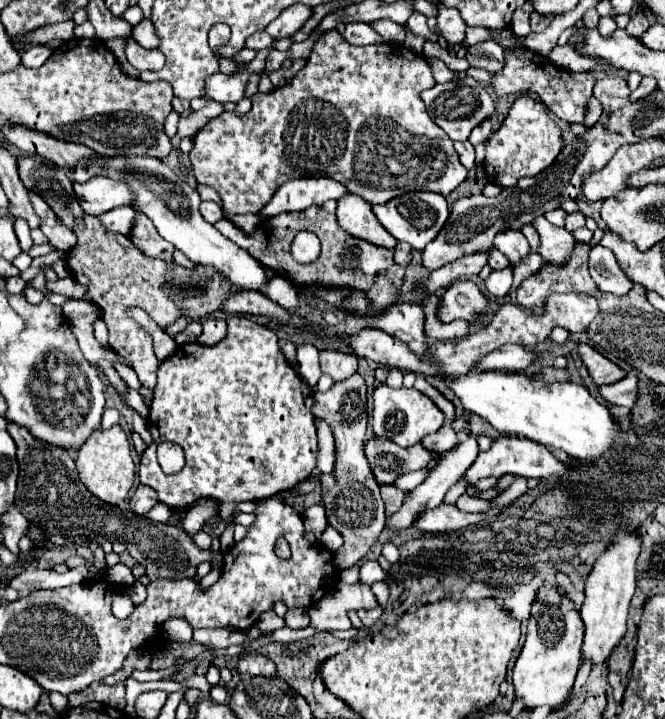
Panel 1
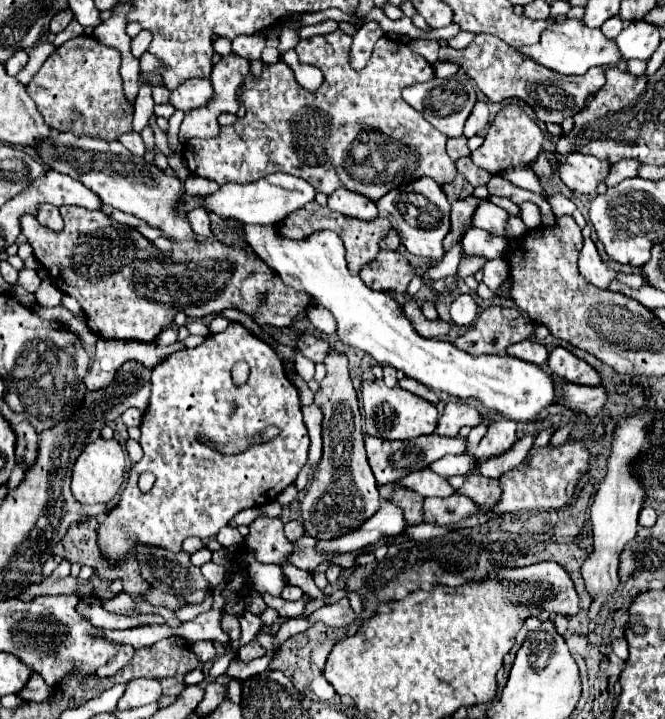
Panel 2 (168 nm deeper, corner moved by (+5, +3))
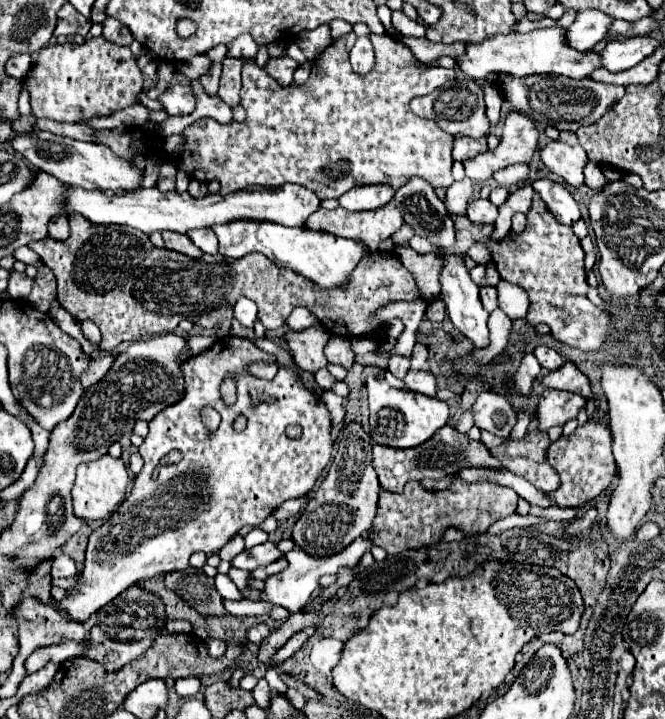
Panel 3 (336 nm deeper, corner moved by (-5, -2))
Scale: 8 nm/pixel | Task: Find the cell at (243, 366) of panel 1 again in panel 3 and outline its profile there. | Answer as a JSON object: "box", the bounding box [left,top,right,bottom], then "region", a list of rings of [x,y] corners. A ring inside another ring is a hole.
{"box":[59,335,331,621],"region":[[[227,335],[223,339],[217,339],[217,343],[187,359],[181,365],[181,373],[185,379],[185,393],[183,397],[165,407],[159,415],[155,415],[153,421],[149,421],[149,435],[145,437],[143,445],[139,447],[139,455],[143,457],[145,465],[141,473],[133,481],[133,489],[129,497],[123,501],[123,505],[89,537],[87,545],[87,557],[85,557],[85,569],[79,575],[77,587],[69,589],[71,595],[59,603],[59,609],[65,609],[73,621],[87,621],[95,611],[99,611],[105,603],[115,599],[119,593],[135,585],[137,581],[151,579],[155,575],[163,575],[167,571],[183,571],[189,565],[189,557],[195,551],[203,551],[207,555],[217,553],[235,533],[239,533],[241,527],[245,525],[259,525],[265,521],[267,515],[271,515],[283,501],[295,499],[301,495],[307,495],[315,481],[319,479],[321,471],[327,467],[331,459],[331,417],[319,397],[309,393],[303,383],[295,377],[295,373],[287,367],[279,367],[275,379],[265,381],[249,373],[249,367],[257,361],[267,361],[275,363],[275,357],[261,351],[253,341]],[[227,373],[235,375],[235,385],[237,385],[237,401],[233,405],[227,405],[221,397],[221,383]],[[249,389],[257,389],[263,395],[273,395],[275,403],[253,403]],[[209,405],[221,415],[221,425],[217,431],[209,433],[203,423],[201,423],[201,409]],[[243,413],[247,417],[247,429],[245,431],[233,431],[233,419]],[[287,425],[301,425],[303,435],[299,439],[287,439],[285,427]],[[171,449],[179,449],[183,453],[181,463],[169,465],[169,467],[159,467],[159,459],[169,453]],[[175,481],[185,481],[191,485],[193,481],[197,483],[195,489],[203,487],[205,491],[195,491],[193,497],[187,497],[185,489],[175,489]],[[185,499],[195,501],[195,511],[189,513],[187,517],[183,515],[183,505]]]}

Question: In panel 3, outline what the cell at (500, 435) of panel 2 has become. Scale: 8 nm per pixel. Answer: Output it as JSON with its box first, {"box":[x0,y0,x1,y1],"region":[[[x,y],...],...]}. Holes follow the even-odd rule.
{"box":[507,413,529,441],"region":[[[519,413],[519,419],[517,419],[517,423],[515,423],[513,431],[509,433],[507,441],[515,441],[515,439],[523,439],[523,437],[525,437],[525,433],[527,433],[527,425],[529,425],[529,417],[527,417],[525,413]]]}

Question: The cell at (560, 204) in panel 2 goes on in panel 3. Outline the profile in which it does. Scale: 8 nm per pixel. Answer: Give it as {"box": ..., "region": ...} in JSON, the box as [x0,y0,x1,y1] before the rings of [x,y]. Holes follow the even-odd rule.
{"box":[533,179,581,225],"region":[[[537,179],[533,181],[533,189],[543,197],[555,219],[563,225],[573,225],[577,219],[581,219],[581,211],[577,207],[577,201],[573,195],[559,183],[551,179]]]}

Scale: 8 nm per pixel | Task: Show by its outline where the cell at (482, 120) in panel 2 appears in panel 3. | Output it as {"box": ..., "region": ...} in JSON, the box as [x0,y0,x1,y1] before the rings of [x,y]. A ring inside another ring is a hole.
{"box":[485,75,503,127],"region":[[[491,75],[485,77],[485,105],[487,105],[487,117],[491,127],[495,127],[499,123],[499,111],[501,111],[501,103],[503,103],[503,95],[499,95],[499,91],[495,91],[495,87],[491,87]]]}

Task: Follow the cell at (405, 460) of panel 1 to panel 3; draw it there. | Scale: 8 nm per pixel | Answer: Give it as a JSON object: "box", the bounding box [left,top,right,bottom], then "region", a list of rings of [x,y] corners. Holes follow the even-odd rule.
{"box":[373,425,501,493],"region":[[[445,425],[429,441],[411,449],[373,445],[373,467],[377,471],[381,487],[391,493],[399,493],[411,479],[441,479],[447,473],[457,475],[465,467],[501,467],[501,463],[487,451],[481,441],[471,441],[465,433],[459,433],[455,427]]]}

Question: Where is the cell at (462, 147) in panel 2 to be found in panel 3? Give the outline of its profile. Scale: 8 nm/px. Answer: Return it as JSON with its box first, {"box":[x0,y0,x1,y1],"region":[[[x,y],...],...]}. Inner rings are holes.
{"box":[453,137,487,161],"region":[[[457,137],[455,139],[455,147],[453,147],[453,159],[455,161],[467,161],[477,157],[479,153],[487,151],[487,139],[479,137],[479,139],[463,139]]]}

